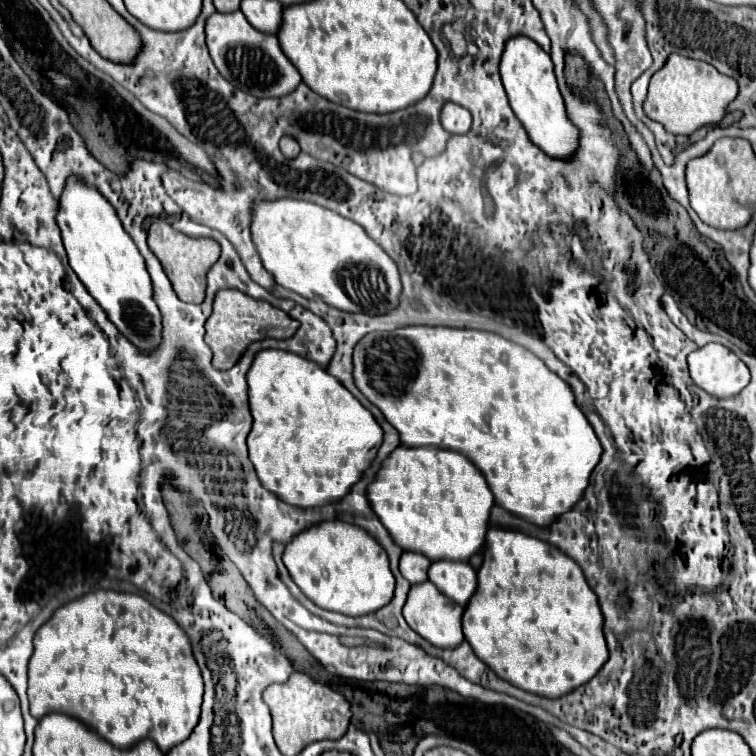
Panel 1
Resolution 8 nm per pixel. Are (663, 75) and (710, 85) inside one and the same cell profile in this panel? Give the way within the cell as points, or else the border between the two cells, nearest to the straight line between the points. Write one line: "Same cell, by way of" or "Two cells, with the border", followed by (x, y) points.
Same cell, by way of (686, 84)

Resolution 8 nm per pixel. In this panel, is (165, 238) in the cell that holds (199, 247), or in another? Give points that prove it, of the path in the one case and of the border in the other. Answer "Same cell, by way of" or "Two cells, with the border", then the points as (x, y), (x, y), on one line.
Same cell, by way of (181, 249)

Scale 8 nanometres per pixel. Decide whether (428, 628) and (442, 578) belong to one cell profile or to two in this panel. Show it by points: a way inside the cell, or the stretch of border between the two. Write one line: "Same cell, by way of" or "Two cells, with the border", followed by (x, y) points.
Two cells, with the border (428, 579), (445, 596), (448, 596), (451, 600), (455, 600), (457, 604), (460, 604), (464, 607)

